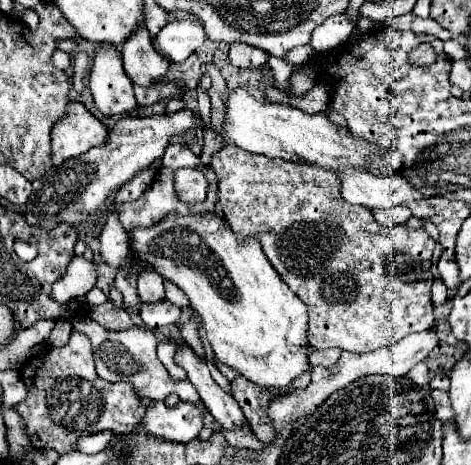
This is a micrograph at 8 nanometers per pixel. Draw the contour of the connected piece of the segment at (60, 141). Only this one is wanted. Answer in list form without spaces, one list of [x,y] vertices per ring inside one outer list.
[[[71,101],[67,117],[63,117],[51,131],[53,141],[53,165],[61,165],[65,159],[83,155],[91,147],[107,141],[107,127],[85,109],[83,103]]]

